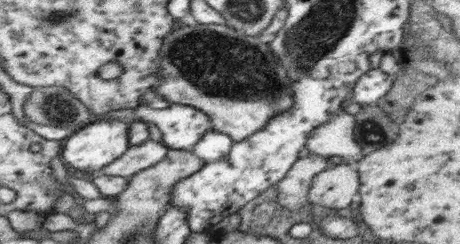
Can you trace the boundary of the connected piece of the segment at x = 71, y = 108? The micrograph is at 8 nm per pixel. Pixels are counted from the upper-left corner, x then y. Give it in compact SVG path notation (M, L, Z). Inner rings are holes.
M33 87L23 109L25 116L39 125L68 127L73 132L91 124L95 117L66 87Z

